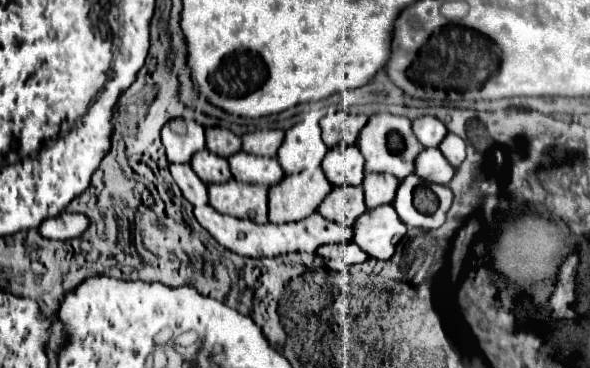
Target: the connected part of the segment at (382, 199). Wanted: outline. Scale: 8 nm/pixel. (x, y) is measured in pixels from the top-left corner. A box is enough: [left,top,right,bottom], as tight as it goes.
[363,172,399,208]

